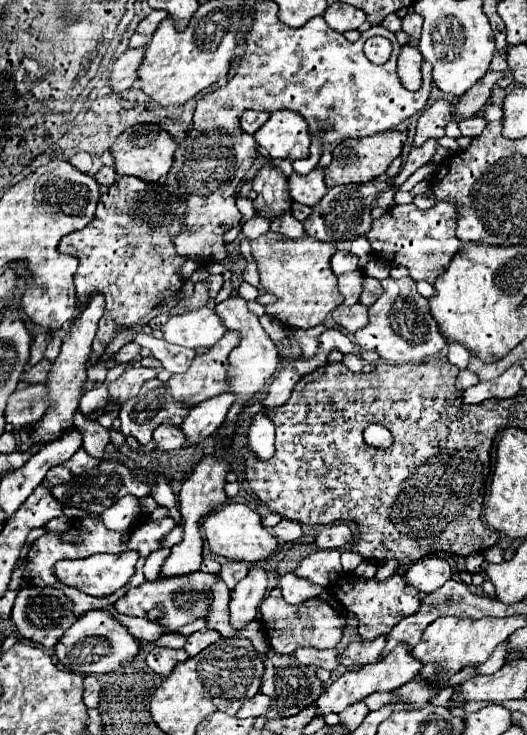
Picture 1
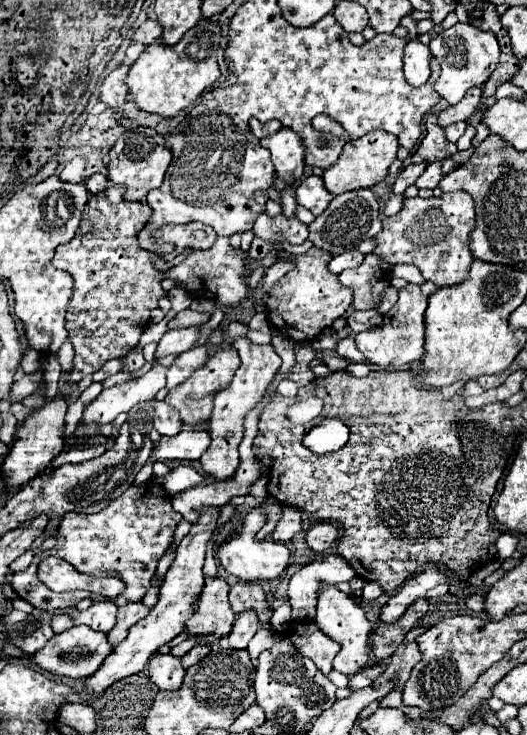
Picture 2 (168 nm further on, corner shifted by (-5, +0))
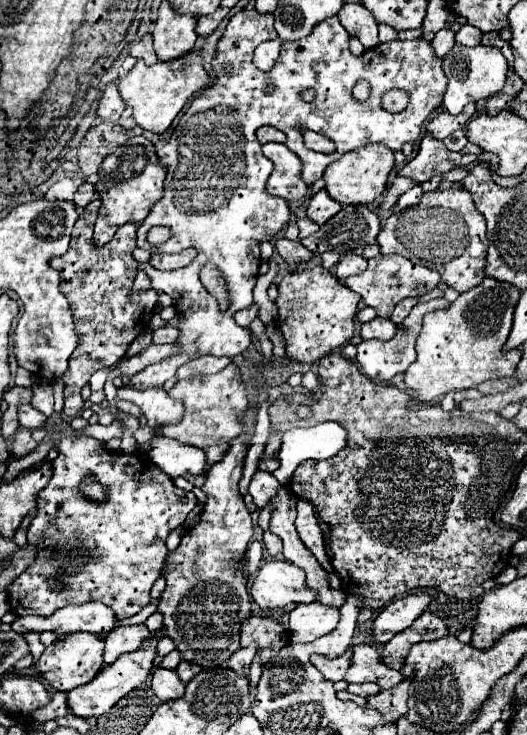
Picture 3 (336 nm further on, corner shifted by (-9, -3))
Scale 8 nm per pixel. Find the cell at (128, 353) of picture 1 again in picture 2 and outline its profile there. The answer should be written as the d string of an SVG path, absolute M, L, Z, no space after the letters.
M113 359L113 361L107 361L97 373L93 373L93 381L103 381L105 377L109 375L115 375L121 371L121 361L119 359Z

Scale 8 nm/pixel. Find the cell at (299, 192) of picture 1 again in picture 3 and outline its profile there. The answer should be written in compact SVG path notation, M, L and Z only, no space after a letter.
M321 188L317 194L311 196L311 202L307 206L307 216L317 222L317 224L325 224L331 216L335 216L341 210L341 204L335 202L325 188Z

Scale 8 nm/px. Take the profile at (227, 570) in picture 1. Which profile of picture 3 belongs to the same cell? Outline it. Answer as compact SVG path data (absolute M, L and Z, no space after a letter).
M251 614L241 624L241 646L249 646L251 642L257 642L257 648L261 650L261 660L265 664L289 642L289 634L275 618Z

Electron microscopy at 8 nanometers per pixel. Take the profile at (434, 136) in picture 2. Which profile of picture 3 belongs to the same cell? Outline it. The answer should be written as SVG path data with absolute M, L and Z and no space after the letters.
M425 134L425 138L421 140L417 156L411 162L407 162L399 170L399 174L409 176L421 184L421 182L431 180L437 174L459 168L459 160L461 160L459 152L447 150L447 146L441 140L433 138L431 134Z

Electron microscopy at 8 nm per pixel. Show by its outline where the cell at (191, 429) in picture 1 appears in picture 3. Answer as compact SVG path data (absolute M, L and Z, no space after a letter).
M161 434L153 436L153 440L151 440L149 458L157 468L161 468L171 478L183 476L187 472L203 474L205 466L207 466L207 458L205 458L203 450L181 444L177 440L161 436Z

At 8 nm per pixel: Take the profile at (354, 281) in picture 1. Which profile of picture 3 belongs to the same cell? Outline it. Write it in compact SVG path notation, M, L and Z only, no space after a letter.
M379 254L375 258L369 260L369 266L363 274L357 276L349 276L345 280L345 286L349 286L353 292L357 292L363 302L371 308L375 308L377 316L381 318L389 318L393 312L393 306L407 296L419 296L423 292L429 292L431 288L435 288L439 284L439 272L431 270L427 266L421 264L413 264L411 260L403 258L403 256L395 256L395 254Z

